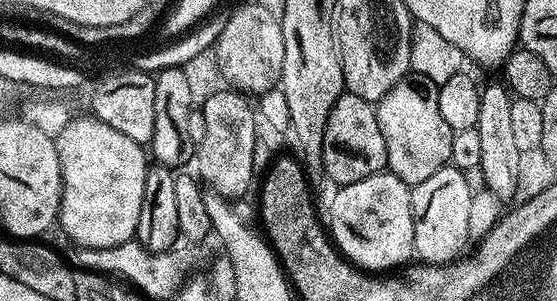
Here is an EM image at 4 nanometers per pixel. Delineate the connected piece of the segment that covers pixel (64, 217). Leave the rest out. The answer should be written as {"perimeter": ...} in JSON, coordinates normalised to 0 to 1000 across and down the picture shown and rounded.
{"perimeter":[[[158,392],[127,399],[117,432],[110,432],[99,465],[99,495],[106,502],[106,535],[113,568],[113,674],[108,681],[104,741],[151,827],[210,821],[228,797],[242,797],[250,767],[253,671],[260,658],[260,591],[268,528],[259,482],[224,458],[217,432],[203,432],[189,405]]]}

